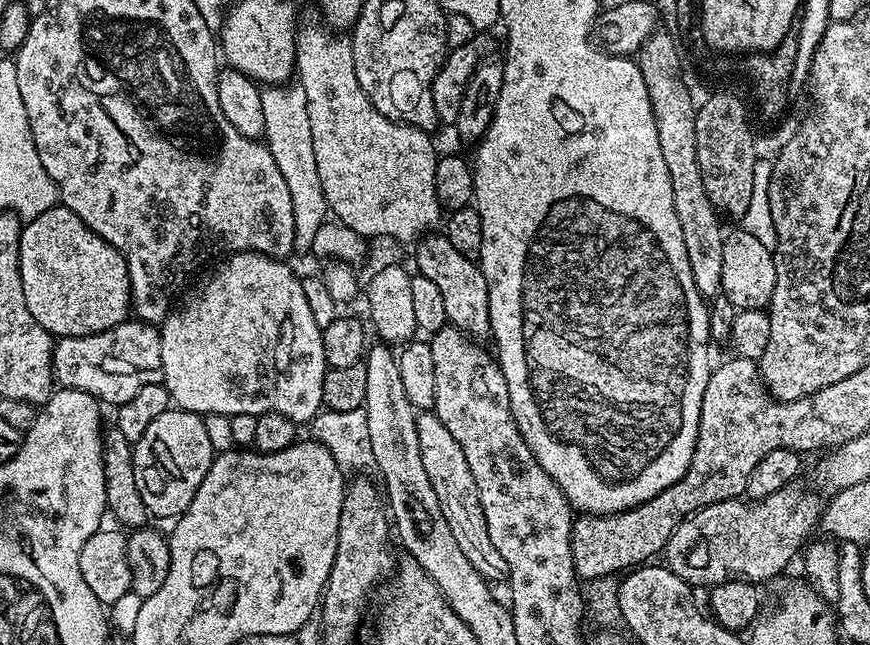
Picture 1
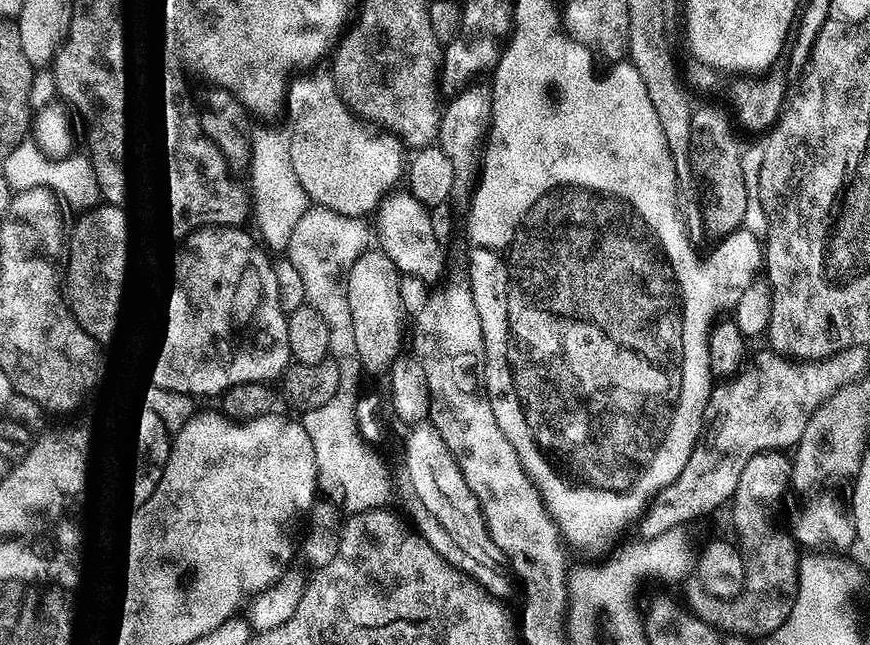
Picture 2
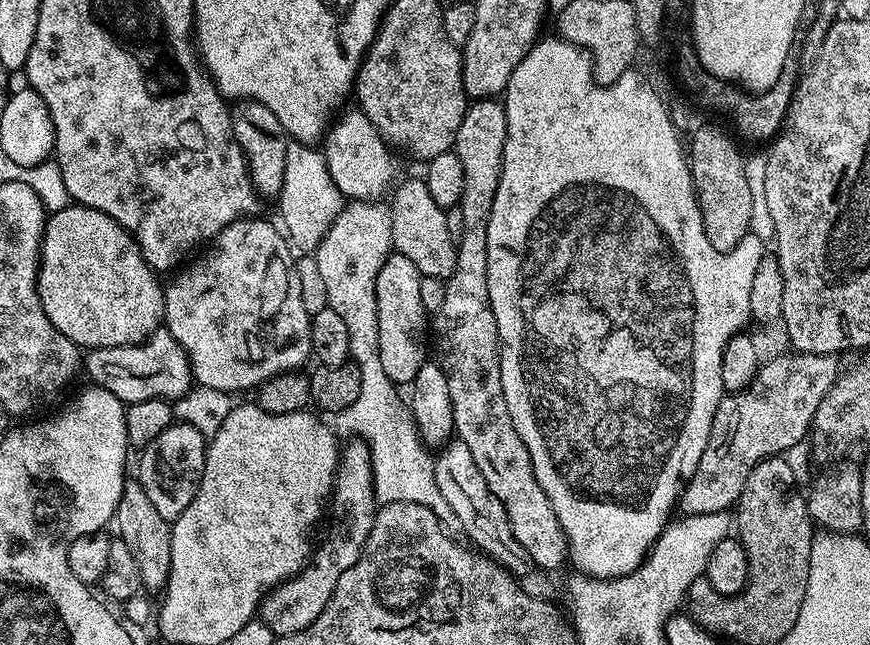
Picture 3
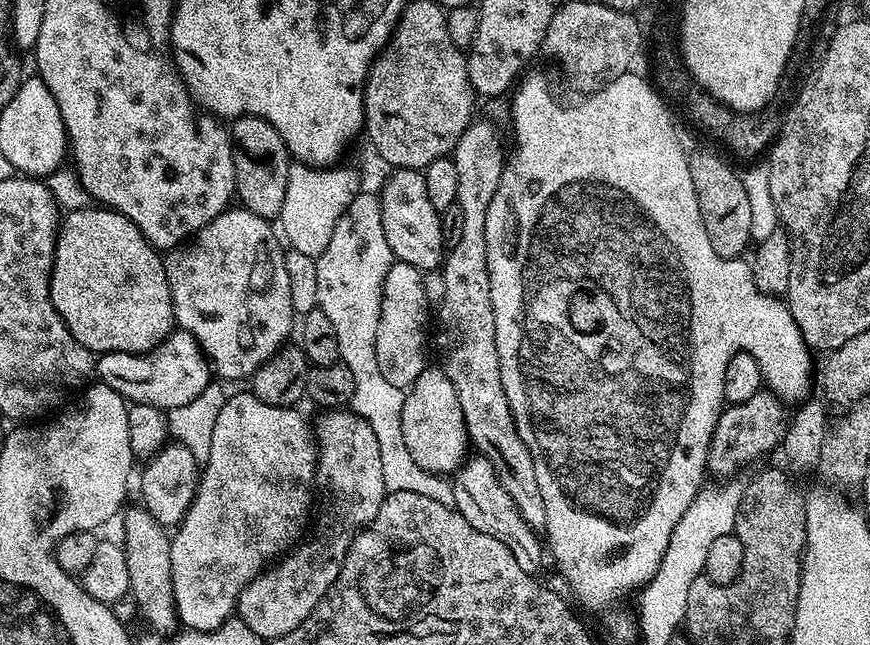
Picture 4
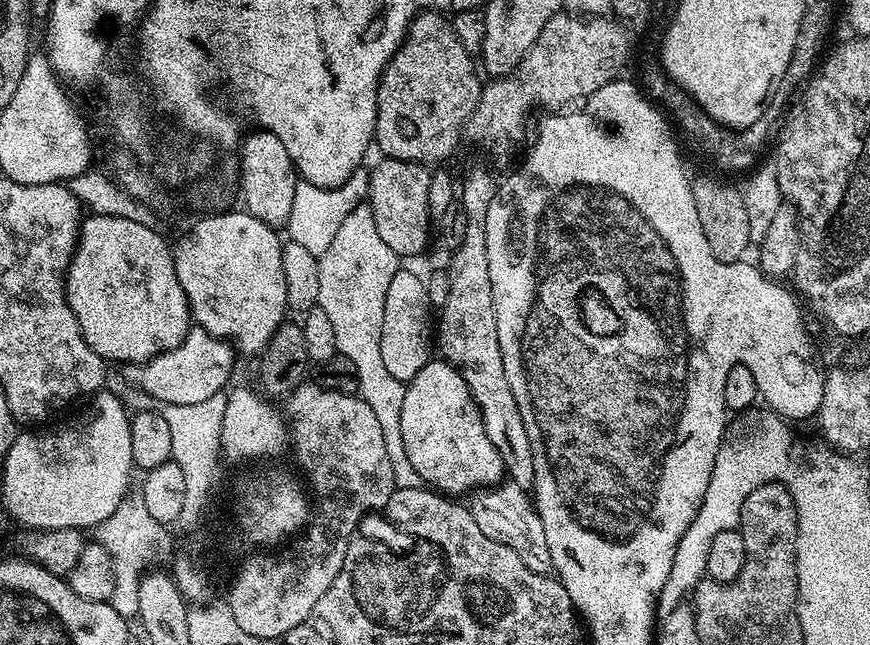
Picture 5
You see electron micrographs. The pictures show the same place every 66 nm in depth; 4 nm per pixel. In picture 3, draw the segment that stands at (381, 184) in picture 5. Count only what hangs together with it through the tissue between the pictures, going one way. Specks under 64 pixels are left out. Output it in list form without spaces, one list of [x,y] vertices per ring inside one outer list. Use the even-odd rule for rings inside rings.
[[[423,179],[408,180],[390,199],[390,223],[392,225],[392,246],[417,267],[421,276],[447,278],[456,266],[454,237],[448,233],[446,212],[436,205]]]

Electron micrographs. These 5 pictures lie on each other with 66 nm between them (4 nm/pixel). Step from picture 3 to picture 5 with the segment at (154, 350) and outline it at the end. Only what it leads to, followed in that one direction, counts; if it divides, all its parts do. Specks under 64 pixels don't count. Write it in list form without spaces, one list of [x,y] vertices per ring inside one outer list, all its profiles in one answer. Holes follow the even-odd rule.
[[[194,324],[188,329],[182,343],[178,344],[174,350],[164,351],[144,364],[123,365],[122,372],[124,372],[124,376],[128,381],[138,384],[148,395],[162,401],[163,405],[197,404],[227,387],[226,384],[234,368],[234,358],[236,358],[236,352],[229,341],[209,336],[206,330]]]

